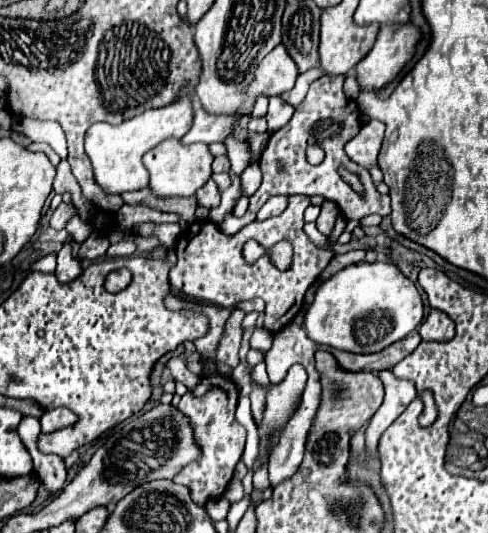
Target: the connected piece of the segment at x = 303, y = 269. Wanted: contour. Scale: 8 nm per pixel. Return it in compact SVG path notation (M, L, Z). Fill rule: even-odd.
M290 195L288 207L282 215L270 217L262 223L250 223L234 235L224 235L212 221L194 222L184 237L188 240L184 258L178 258L176 265L169 273L170 285L174 291L192 297L202 303L212 303L220 307L232 307L240 299L262 297L266 301L266 319L264 327L272 333L278 333L286 323L294 319L294 315L302 309L304 293L308 287L320 277L326 269L328 261L334 257L330 249L316 247L304 233L304 209L310 205L310 197L306 195ZM248 239L256 239L264 249L274 247L282 239L292 239L292 265L286 271L280 271L272 259L262 255L254 265L246 265L242 259L242 245Z

